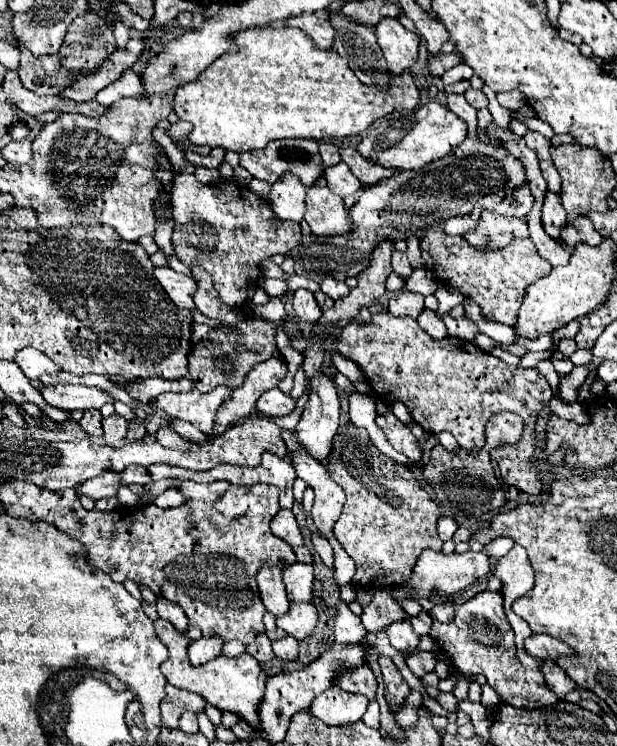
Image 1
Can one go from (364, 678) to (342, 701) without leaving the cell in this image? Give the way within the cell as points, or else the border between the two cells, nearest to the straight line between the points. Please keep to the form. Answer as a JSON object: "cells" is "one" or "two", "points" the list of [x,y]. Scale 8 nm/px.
{"cells":"two","points":[[336,685],[339,686],[339,688],[346,690],[347,692],[362,694],[363,696],[365,696],[367,700],[370,701]]}

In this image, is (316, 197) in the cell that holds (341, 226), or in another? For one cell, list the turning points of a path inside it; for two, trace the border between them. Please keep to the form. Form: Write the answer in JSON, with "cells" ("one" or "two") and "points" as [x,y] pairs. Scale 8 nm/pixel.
{"cells":"one","points":[[326,212]]}

